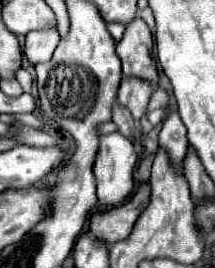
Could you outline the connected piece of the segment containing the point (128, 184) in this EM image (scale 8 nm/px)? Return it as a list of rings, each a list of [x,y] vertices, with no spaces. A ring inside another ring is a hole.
[[[113,132],[101,136],[101,148],[95,160],[97,178],[97,198],[101,210],[111,206],[121,206],[135,190],[133,170],[137,166],[139,154],[123,134]]]

